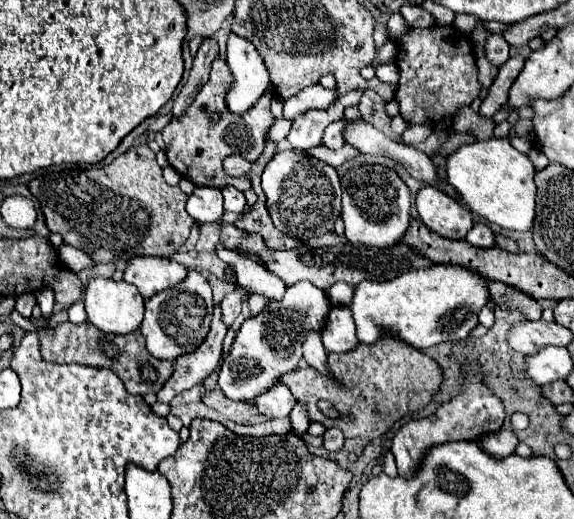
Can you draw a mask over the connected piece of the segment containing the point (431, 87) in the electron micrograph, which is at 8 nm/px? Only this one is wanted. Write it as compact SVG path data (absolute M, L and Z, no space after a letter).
M455 27L411 29L397 39L399 55L397 65L401 71L399 89L395 99L401 105L401 115L409 125L451 121L459 107L469 105L481 91L473 47L469 39Z

